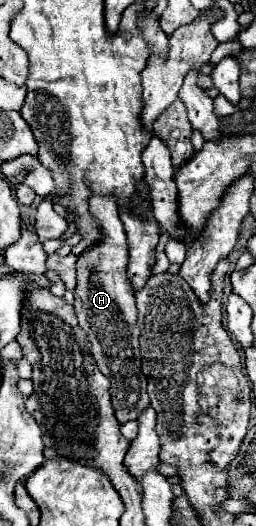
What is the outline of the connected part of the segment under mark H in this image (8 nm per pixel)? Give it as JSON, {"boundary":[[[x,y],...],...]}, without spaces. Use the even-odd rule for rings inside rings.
{"boundary":[[[94,196],[94,200],[90,200],[90,212],[94,218],[98,218],[102,226],[102,242],[80,254],[76,262],[78,286],[74,292],[74,310],[80,326],[88,334],[88,340],[92,344],[92,356],[98,362],[100,372],[112,382],[110,392],[116,418],[120,424],[126,424],[130,420],[138,420],[140,412],[146,410],[150,404],[146,394],[146,376],[140,370],[140,328],[136,324],[138,312],[134,292],[126,280],[126,232],[118,218],[118,206],[114,204],[112,196]]]}

